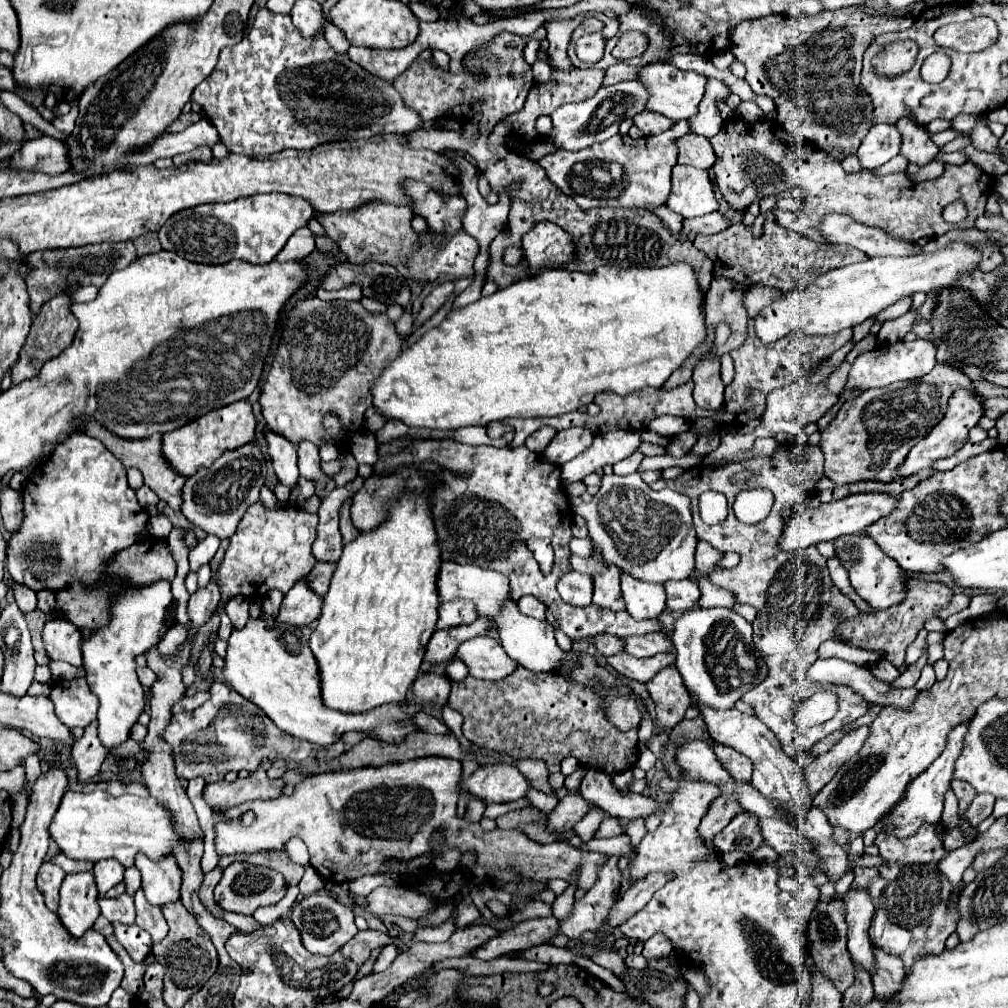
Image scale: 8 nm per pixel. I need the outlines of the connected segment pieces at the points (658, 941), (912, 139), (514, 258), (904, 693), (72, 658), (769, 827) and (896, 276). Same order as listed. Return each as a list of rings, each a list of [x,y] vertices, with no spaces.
[[[655,935],[655,937],[651,937],[649,941],[645,941],[641,955],[643,955],[647,961],[653,961],[653,959],[665,959],[665,957],[669,957],[671,951],[673,951],[671,941],[669,941],[665,935]]]
[[[911,119],[897,121],[897,127],[903,133],[901,155],[909,163],[923,167],[923,165],[935,161],[935,157],[939,153],[939,147],[929,139],[929,133],[925,131],[925,127],[917,127]]]
[[[507,247],[503,251],[503,261],[508,265],[515,266],[520,262],[523,254],[523,249],[520,247]]]
[[[819,659],[809,667],[809,679],[825,683],[843,683],[863,695],[865,701],[875,705],[889,705],[895,709],[909,709],[919,691],[915,687],[895,689],[889,683],[879,681],[869,669],[857,667],[843,659]]]
[[[55,617],[43,627],[43,643],[49,659],[67,661],[73,667],[81,667],[81,633],[73,623],[63,617]]]
[[[759,817],[757,821],[759,821],[761,837],[779,855],[781,855],[781,851],[789,851],[789,847],[793,847],[793,843],[797,843],[797,839],[801,839],[797,835],[797,831],[793,831],[791,827],[785,827],[785,823],[781,823],[781,819],[777,819],[777,817]]]
[[[955,241],[935,253],[911,257],[875,257],[833,269],[815,277],[805,289],[783,293],[779,299],[763,307],[755,317],[755,333],[763,343],[773,343],[793,331],[803,331],[805,335],[837,333],[845,327],[863,323],[905,295],[917,291],[927,293],[933,287],[947,287],[961,275],[977,271],[979,259],[981,253],[977,249],[963,241]]]

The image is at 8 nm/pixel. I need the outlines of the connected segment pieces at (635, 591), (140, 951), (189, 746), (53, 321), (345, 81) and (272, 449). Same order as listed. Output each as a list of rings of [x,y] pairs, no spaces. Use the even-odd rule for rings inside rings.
[[[625,571],[621,573],[621,591],[627,603],[627,611],[633,619],[657,619],[665,609],[665,587],[657,583],[645,583],[639,579],[629,579]]]
[[[113,923],[113,935],[125,947],[125,951],[131,955],[135,963],[141,963],[149,955],[149,947],[153,945],[149,933],[137,925]]]
[[[211,683],[211,697],[189,713],[177,713],[161,733],[161,739],[171,745],[175,759],[175,773],[179,779],[203,777],[207,783],[221,781],[229,771],[255,771],[263,757],[277,753],[293,763],[309,763],[317,759],[313,743],[297,739],[273,727],[273,721],[257,709],[251,701],[243,699],[235,689],[225,683]]]
[[[65,293],[65,295],[53,297],[53,301],[45,303],[45,307],[41,307],[41,313],[35,317],[35,321],[31,325],[31,331],[27,335],[27,341],[21,349],[19,361],[13,365],[13,371],[11,371],[13,385],[21,383],[23,379],[37,377],[45,361],[55,359],[57,355],[61,355],[71,345],[71,341],[75,337],[75,331],[77,331],[77,319],[73,319],[71,311],[69,311],[69,305],[71,305],[71,293]]]
[[[267,7],[259,9],[251,31],[237,45],[221,51],[217,67],[195,87],[193,99],[203,107],[205,117],[217,129],[221,143],[229,151],[249,157],[273,155],[287,147],[309,149],[317,147],[317,143],[337,139],[369,139],[383,133],[405,135],[423,125],[419,113],[401,99],[389,81],[371,75],[353,63],[349,55],[333,51],[321,33],[303,37],[297,27],[293,27],[289,13],[271,13]],[[359,95],[371,95],[371,107],[361,107],[357,103]]]
[[[263,427],[263,435],[267,439],[267,453],[271,457],[277,479],[289,487],[295,487],[297,477],[299,477],[295,445],[287,441],[283,435],[271,431],[269,427]]]

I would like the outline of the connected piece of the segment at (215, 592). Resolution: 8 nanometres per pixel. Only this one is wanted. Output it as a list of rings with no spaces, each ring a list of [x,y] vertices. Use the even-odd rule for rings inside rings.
[[[209,583],[205,589],[197,589],[197,593],[191,595],[191,599],[187,603],[187,611],[189,611],[189,617],[193,621],[189,637],[195,635],[197,627],[201,627],[203,623],[209,621],[211,613],[219,605],[219,599],[221,599],[221,595],[219,595],[219,587],[215,583]]]

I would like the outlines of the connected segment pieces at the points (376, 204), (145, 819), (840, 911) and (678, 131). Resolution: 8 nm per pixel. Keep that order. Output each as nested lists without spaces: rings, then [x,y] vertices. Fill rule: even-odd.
[[[369,201],[353,211],[337,211],[337,213],[317,213],[317,221],[327,231],[339,249],[347,255],[351,263],[367,263],[379,261],[387,265],[401,265],[401,259],[409,255],[409,247],[417,243],[417,233],[411,229],[413,213],[409,207],[385,203],[385,201]]]
[[[67,789],[49,825],[51,839],[59,845],[61,853],[69,859],[117,859],[123,867],[131,867],[137,853],[149,855],[157,861],[161,855],[171,853],[173,845],[181,843],[171,827],[171,817],[153,797],[141,799],[137,795],[113,797],[107,791],[71,791]]]
[[[835,899],[831,903],[819,903],[817,911],[811,915],[809,923],[809,955],[815,963],[815,967],[829,975],[833,979],[833,985],[843,993],[849,983],[853,983],[853,963],[847,951],[847,923],[845,923],[845,909],[841,907],[841,901]]]
[[[677,121],[673,129],[661,133],[661,135],[651,135],[651,137],[641,137],[641,139],[631,139],[623,135],[615,135],[607,139],[605,143],[595,143],[593,147],[581,149],[581,151],[553,151],[539,159],[537,163],[545,169],[547,177],[551,183],[555,183],[567,197],[571,197],[581,209],[593,209],[593,207],[643,207],[643,209],[653,209],[665,203],[671,191],[671,169],[677,163],[677,145],[675,141],[683,137],[689,131],[687,121]],[[615,163],[621,167],[621,171],[615,171]]]

